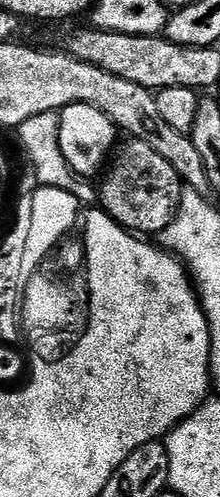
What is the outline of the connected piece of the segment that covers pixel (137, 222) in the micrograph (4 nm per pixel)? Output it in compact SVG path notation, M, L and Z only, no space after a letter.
M130 138L124 142L112 152L100 176L100 210L126 231L141 237L160 236L161 231L171 225L177 212L183 190L181 178L175 169L171 169L171 165L167 165L167 161L163 161L163 157L159 157L159 153L155 153L155 149L151 149L151 145Z

